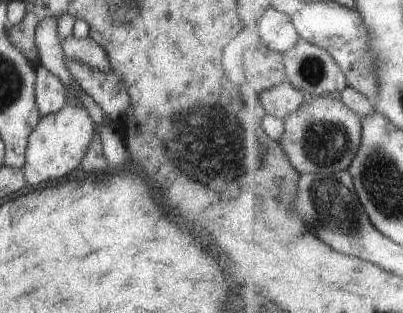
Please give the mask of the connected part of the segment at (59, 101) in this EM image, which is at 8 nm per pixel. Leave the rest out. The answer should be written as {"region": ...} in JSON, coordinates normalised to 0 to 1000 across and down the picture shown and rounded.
{"region":[[[99,204],[84,214],[89,230],[84,310],[94,361],[104,374],[107,367],[134,361],[164,332],[164,291],[144,246]]]}

